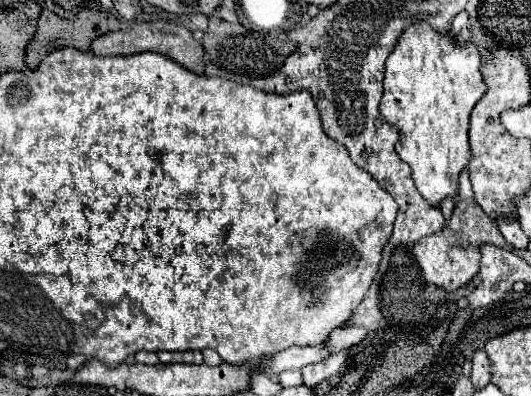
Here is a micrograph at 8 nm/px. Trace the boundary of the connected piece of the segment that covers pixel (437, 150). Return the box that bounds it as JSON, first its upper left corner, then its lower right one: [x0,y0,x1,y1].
[380,23,486,207]

